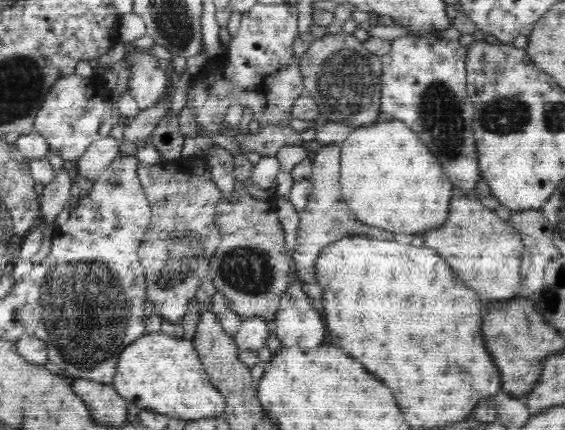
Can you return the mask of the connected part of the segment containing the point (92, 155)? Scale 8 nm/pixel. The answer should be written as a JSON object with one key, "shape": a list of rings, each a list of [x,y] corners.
{"shape":[[[108,135],[108,137],[94,141],[80,160],[75,161],[73,165],[78,168],[79,177],[95,182],[104,173],[104,169],[112,164],[120,154],[120,144]]]}

